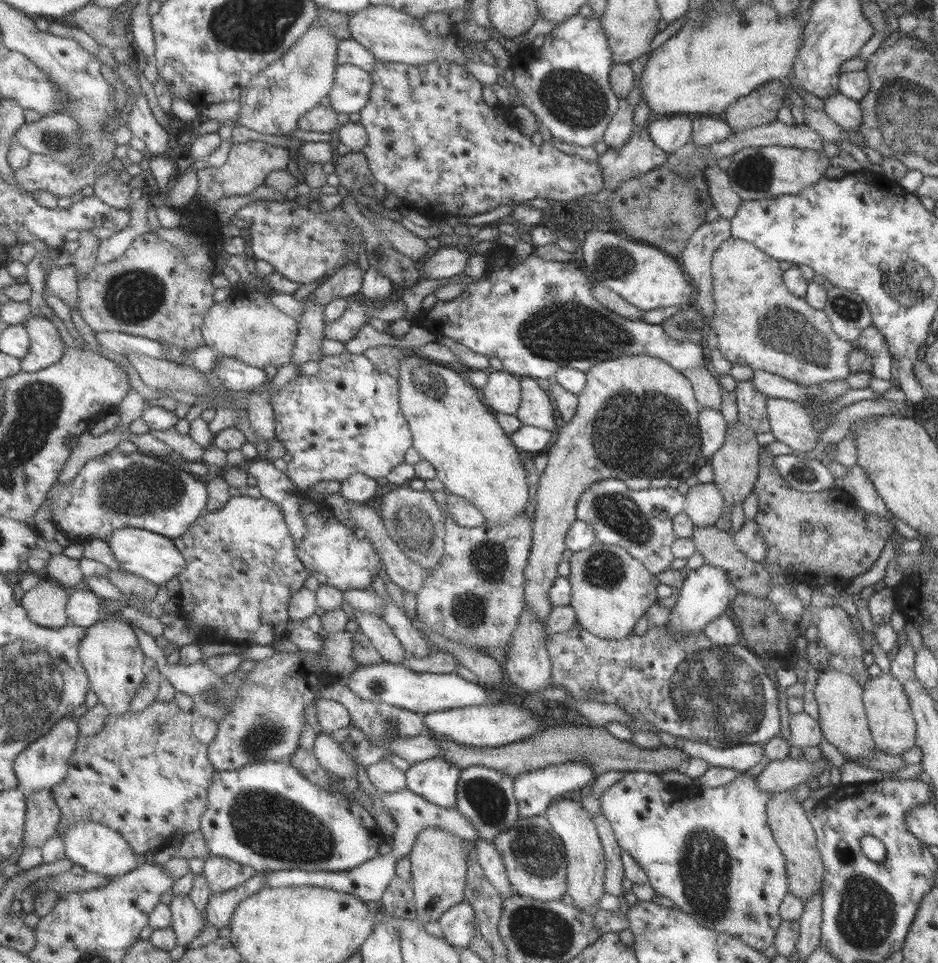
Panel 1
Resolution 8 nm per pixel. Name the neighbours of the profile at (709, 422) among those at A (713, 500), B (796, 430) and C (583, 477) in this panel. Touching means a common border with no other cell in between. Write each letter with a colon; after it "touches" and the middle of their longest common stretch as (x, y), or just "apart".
A: apart
B: apart
C: touches (699, 431)

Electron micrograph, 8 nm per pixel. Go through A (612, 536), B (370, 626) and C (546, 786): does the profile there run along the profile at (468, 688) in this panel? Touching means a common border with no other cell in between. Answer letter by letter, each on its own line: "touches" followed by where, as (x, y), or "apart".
A: apart
B: touches (391, 662)
C: apart

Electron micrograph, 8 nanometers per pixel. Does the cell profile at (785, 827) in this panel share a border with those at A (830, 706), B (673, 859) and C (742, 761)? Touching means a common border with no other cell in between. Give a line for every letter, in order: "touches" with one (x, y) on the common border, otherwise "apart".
A: apart
B: touches (775, 843)
C: apart

